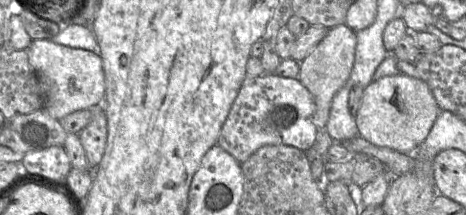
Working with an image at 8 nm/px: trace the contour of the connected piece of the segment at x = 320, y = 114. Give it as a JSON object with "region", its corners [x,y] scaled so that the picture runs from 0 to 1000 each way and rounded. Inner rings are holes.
{"region":[[[742,112],[706,135],[691,191],[644,293],[639,372],[672,447],[676,512],[670,567],[682,605],[700,591],[712,460],[751,358],[762,279],[764,153]]]}

